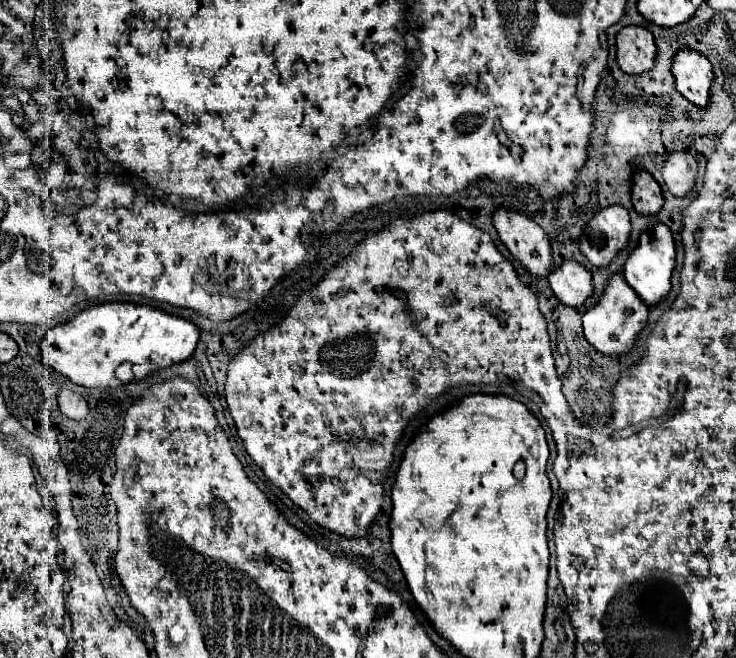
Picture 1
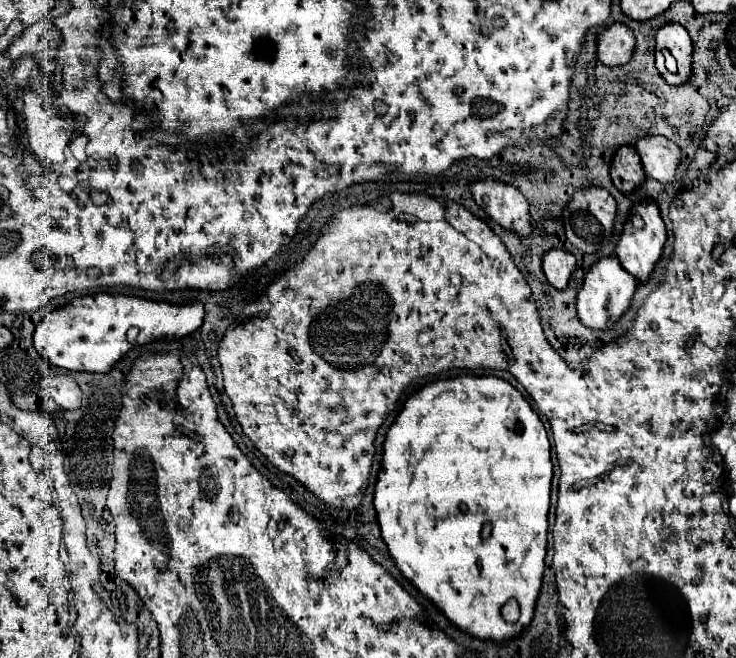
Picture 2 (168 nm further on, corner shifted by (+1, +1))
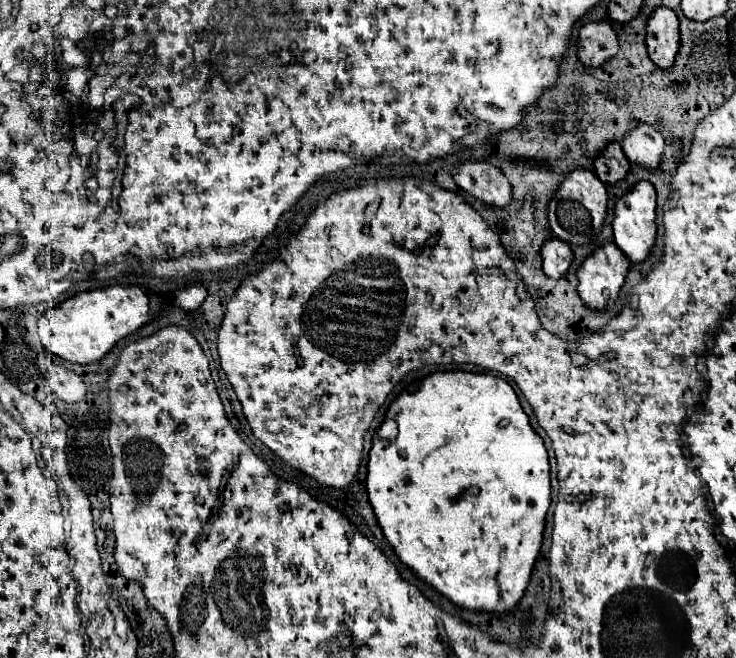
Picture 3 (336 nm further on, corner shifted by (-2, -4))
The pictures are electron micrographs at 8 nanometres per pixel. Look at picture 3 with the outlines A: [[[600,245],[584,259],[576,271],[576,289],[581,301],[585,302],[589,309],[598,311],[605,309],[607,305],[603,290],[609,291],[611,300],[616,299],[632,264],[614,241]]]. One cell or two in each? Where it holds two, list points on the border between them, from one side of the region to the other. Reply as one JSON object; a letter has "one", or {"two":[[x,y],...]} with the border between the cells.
{"A":"one"}

